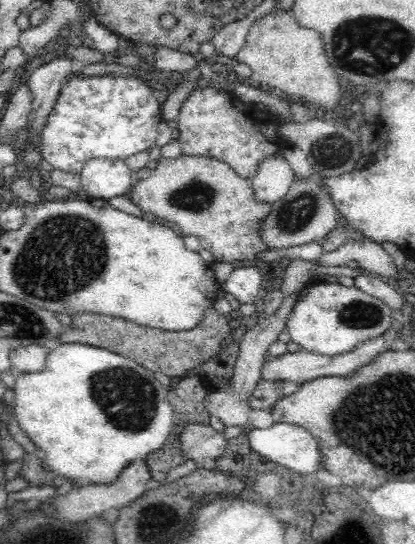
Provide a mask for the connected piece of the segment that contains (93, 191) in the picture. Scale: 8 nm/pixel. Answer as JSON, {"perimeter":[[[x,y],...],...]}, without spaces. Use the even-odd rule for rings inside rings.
{"perimeter":[[[95,158],[80,171],[81,185],[88,197],[111,199],[128,195],[133,186],[133,171],[124,160]]]}

